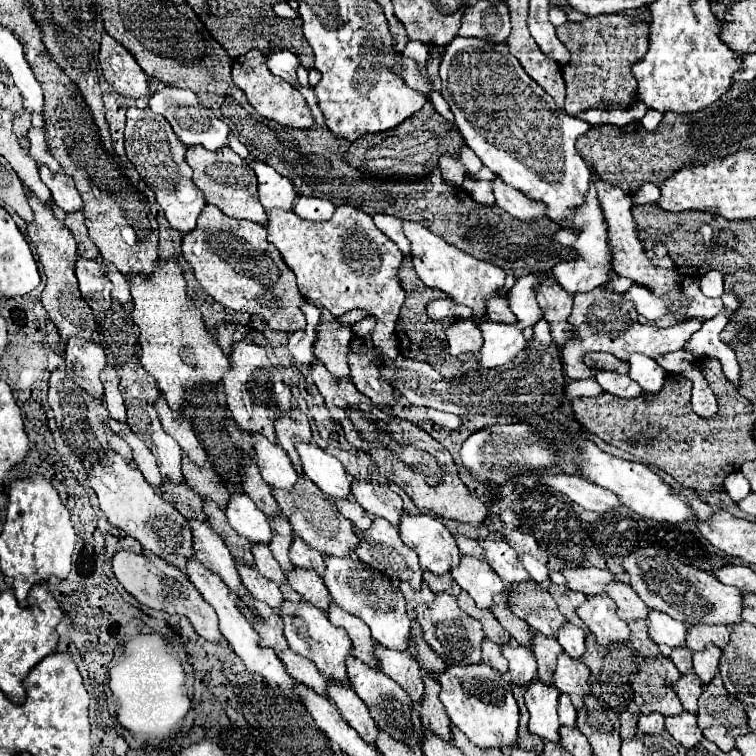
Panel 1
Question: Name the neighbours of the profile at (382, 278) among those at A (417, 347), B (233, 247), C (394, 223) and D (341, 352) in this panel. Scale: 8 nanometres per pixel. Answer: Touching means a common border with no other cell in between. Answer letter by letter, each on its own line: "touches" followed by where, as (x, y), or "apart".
A: touches (401, 305)
B: touches (285, 263)
C: touches (387, 236)
D: touches (329, 312)

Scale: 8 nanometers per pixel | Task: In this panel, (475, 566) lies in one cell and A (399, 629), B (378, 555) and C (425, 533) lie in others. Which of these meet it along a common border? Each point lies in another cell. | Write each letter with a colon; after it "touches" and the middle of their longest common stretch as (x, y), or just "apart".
A: apart
B: apart
C: touches (457, 565)

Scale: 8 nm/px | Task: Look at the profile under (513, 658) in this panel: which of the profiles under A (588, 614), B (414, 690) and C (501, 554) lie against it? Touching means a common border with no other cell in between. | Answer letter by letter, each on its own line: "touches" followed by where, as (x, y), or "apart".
A: apart
B: apart
C: apart

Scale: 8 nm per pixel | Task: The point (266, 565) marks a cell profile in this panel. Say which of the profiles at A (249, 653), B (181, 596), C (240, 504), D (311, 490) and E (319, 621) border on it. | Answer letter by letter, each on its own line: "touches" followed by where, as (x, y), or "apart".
A: apart
B: apart
C: touches (261, 544)
D: apart
E: touches (293, 602)

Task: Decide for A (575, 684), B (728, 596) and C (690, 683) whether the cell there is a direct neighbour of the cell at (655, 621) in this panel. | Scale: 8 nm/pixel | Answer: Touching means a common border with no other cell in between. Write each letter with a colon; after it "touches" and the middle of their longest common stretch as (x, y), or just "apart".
A: apart
B: touches (670, 616)
C: apart

